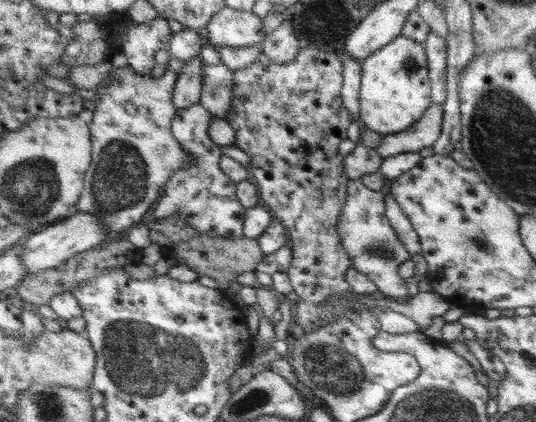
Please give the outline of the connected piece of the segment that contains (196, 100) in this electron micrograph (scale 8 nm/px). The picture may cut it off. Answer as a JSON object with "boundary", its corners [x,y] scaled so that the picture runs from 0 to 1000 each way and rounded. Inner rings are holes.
{"boundary":[[[373,133],[345,149],[334,175],[325,213],[325,249],[347,258],[371,246],[377,237],[379,190],[382,190],[382,147]]]}

